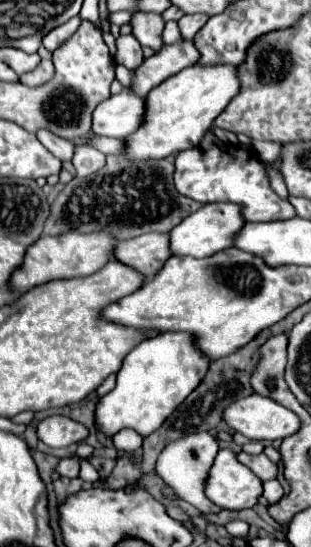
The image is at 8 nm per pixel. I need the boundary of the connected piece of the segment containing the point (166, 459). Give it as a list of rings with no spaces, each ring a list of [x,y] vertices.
[[[199,431],[199,433],[193,433],[193,435],[185,435],[185,439],[177,439],[177,441],[169,443],[165,447],[165,451],[161,451],[161,455],[157,459],[157,475],[181,499],[191,503],[197,511],[201,511],[201,513],[217,513],[221,509],[215,503],[211,503],[203,493],[203,483],[207,479],[209,467],[213,465],[213,459],[215,459],[217,451],[219,451],[219,443],[209,431]]]

